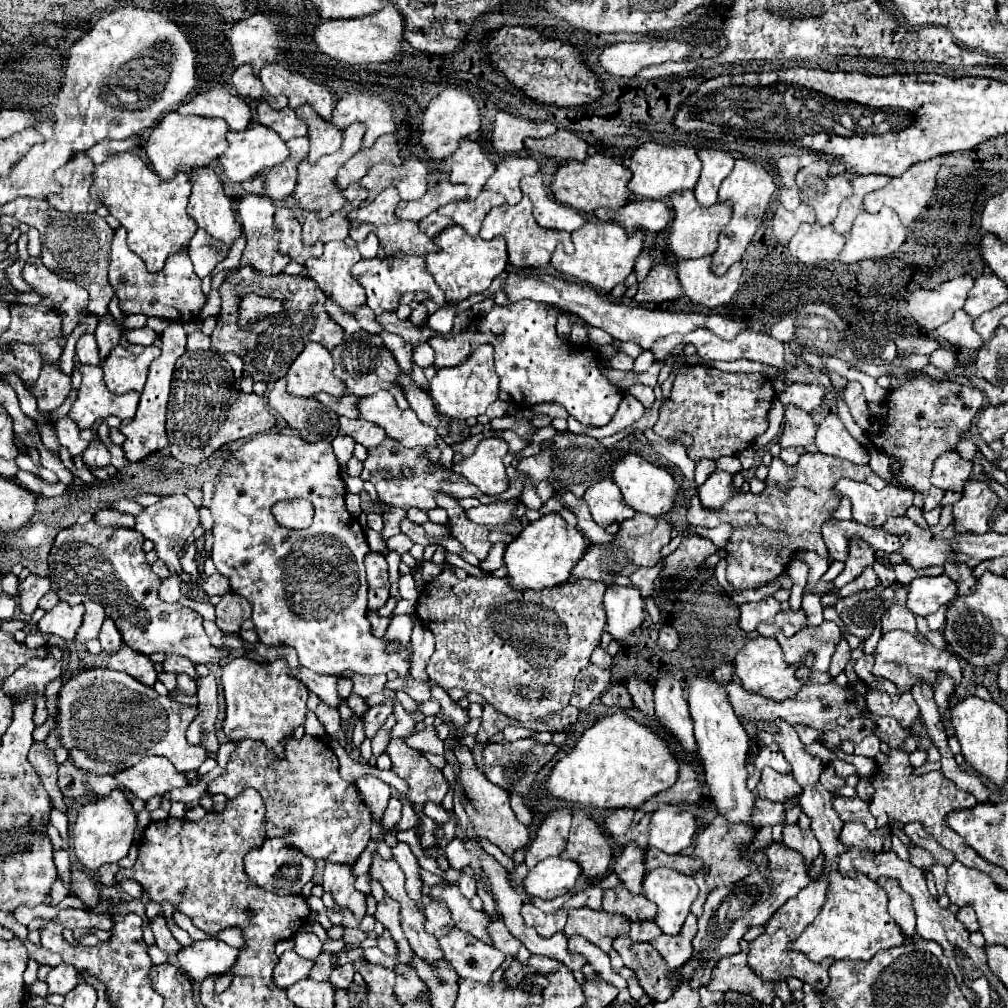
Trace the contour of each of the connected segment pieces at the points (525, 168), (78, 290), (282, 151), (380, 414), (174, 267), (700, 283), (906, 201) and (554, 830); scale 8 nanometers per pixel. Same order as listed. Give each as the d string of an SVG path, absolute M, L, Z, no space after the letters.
M504 157L498 165L496 171L490 175L486 181L484 189L490 189L494 193L500 193L506 197L508 205L516 205L522 199L520 191L520 179L524 175L532 175L540 169L540 163L534 157Z
M28 257L22 269L24 281L34 293L42 295L42 303L56 307L62 317L62 335L68 337L82 319L88 315L88 291L76 283L68 283L56 277L48 267L40 263L38 257Z
M252 125L246 131L228 133L228 151L220 157L226 175L234 183L254 177L258 171L276 167L288 159L288 147L276 131L264 125Z
M380 391L376 395L364 397L358 403L360 419L380 425L388 437L398 439L404 447L416 445L436 445L436 429L422 423L412 409L400 409L390 395L390 391Z
M118 227L112 241L112 253L110 253L110 269L108 279L110 285L116 289L120 299L120 309L128 315L132 313L144 313L162 317L168 321L188 323L192 319L198 319L208 295L202 291L202 279L194 273L192 261L188 257L188 249L184 247L180 253L174 255L176 259L166 261L166 275L162 271L150 273L144 267L144 261L128 247L126 243L126 229Z
M712 257L700 259L682 259L678 261L678 279L692 303L700 303L706 307L726 305L736 289L742 275L742 263L732 265L724 275L716 275L712 269Z
M940 157L928 159L924 163L916 163L916 167L910 167L902 177L894 177L884 189L868 193L864 197L864 211L876 213L882 207L892 207L900 215L902 223L910 225L920 215L920 211L928 205L928 201L932 199L934 189L936 189L936 175L938 175L940 167L942 167L942 159Z
M554 809L548 813L544 823L538 829L538 835L534 843L528 847L526 853L526 865L532 869L536 867L542 859L550 855L560 855L564 849L564 843L568 839L568 829L570 829L570 809Z

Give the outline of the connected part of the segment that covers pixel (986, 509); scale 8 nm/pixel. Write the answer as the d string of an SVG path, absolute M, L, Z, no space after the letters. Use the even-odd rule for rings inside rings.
M968 479L964 485L964 497L954 503L954 525L958 533L986 533L990 531L990 521L998 509L998 495L986 481Z

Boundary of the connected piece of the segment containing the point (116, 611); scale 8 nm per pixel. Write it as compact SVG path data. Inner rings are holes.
M90 519L84 525L72 525L62 529L52 545L50 557L48 557L48 579L52 583L52 591L58 593L60 601L68 601L72 605L94 601L100 603L106 609L106 615L116 623L118 631L122 633L122 639L128 647L136 649L138 653L152 655L152 653L176 653L182 657L188 657L192 663L218 663L222 661L230 649L216 649L204 627L202 627L202 615L194 613L192 609L180 605L180 603L164 603L158 597L158 589L162 579L152 571L150 563L146 561L144 551L144 535L136 529L124 529L124 527L106 527Z

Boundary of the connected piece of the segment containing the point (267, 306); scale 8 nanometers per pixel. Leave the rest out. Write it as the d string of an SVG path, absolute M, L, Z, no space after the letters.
M246 295L242 301L240 301L240 325L246 327L250 323L256 323L264 317L270 317L270 315L276 315L276 313L282 313L282 303L276 301L276 299L270 299L270 297L260 297L260 295Z

